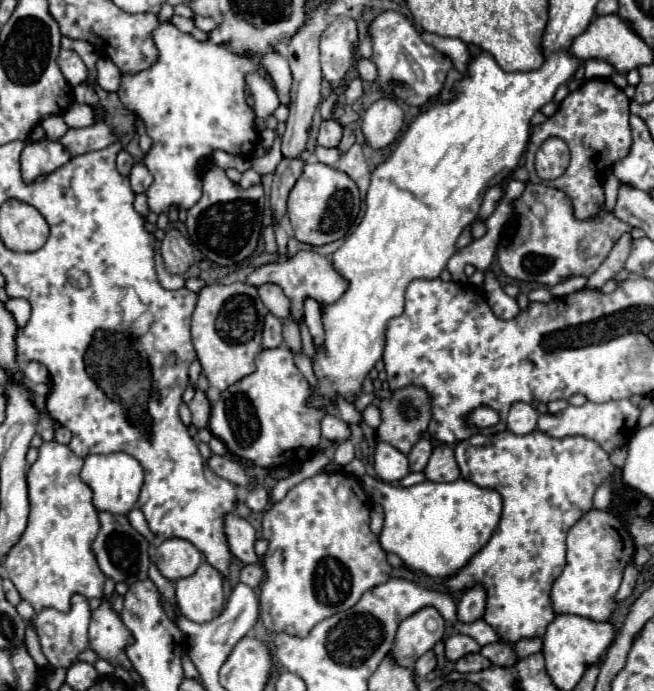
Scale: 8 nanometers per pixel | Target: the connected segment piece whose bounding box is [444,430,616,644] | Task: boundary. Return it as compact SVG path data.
M504 430L492 436L476 434L468 440L458 442L456 462L460 466L462 478L478 484L480 488L496 490L502 496L504 510L500 524L488 544L464 568L448 576L444 580L444 586L450 592L460 592L474 588L474 584L480 584L488 594L484 622L490 624L504 642L516 644L520 638L544 636L548 624L556 618L552 610L550 590L566 566L566 534L592 508L592 496L596 488L610 480L616 470L610 462L608 452L604 452L598 442L584 436L552 438L540 430L518 436L510 430Z

